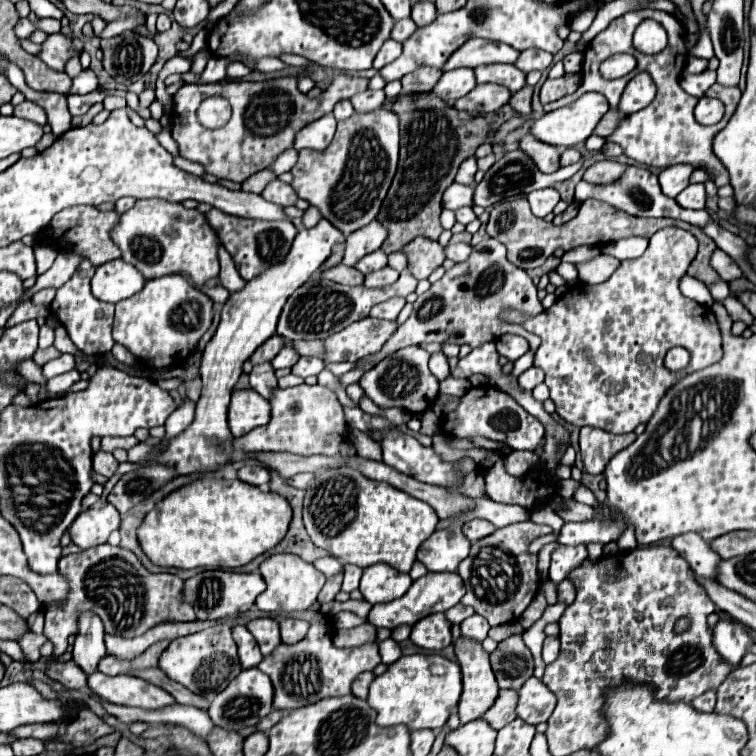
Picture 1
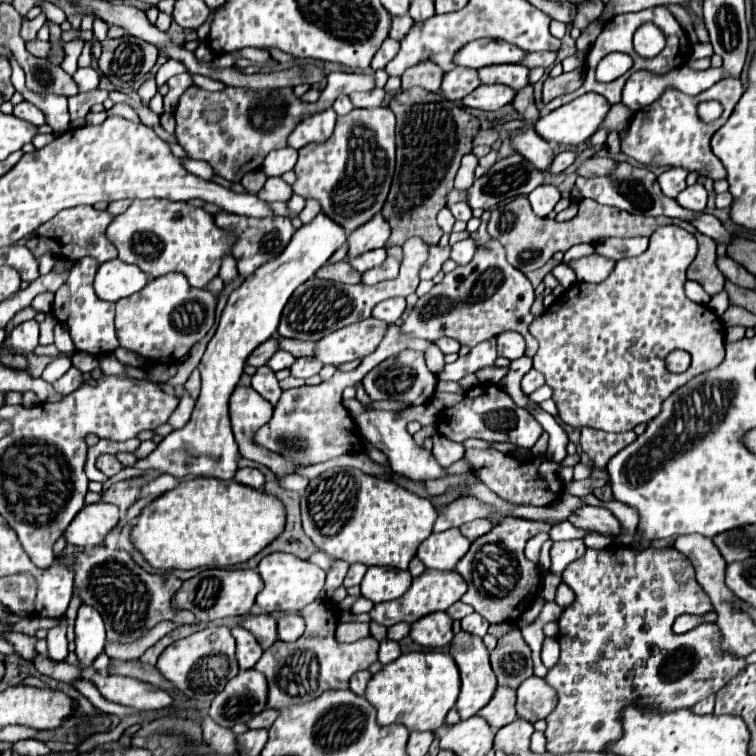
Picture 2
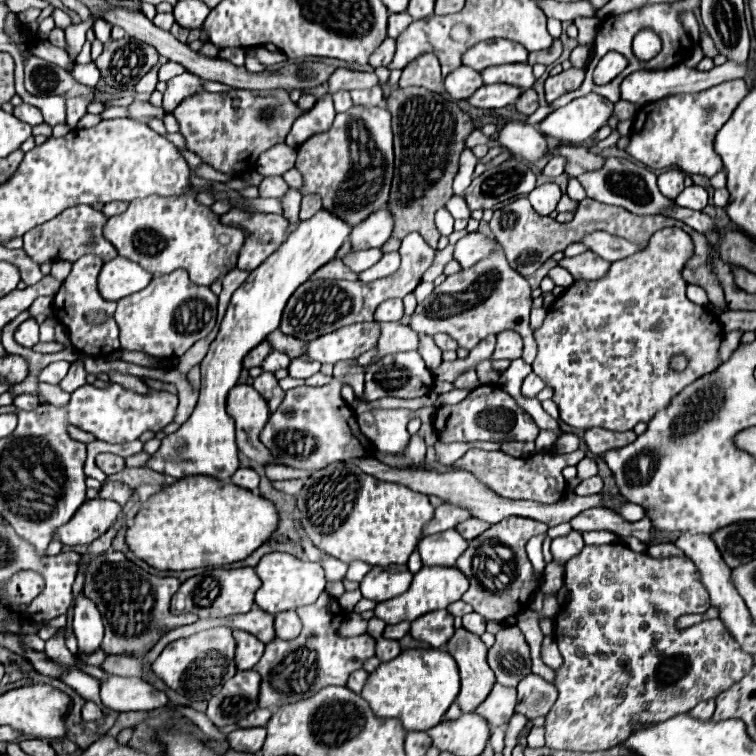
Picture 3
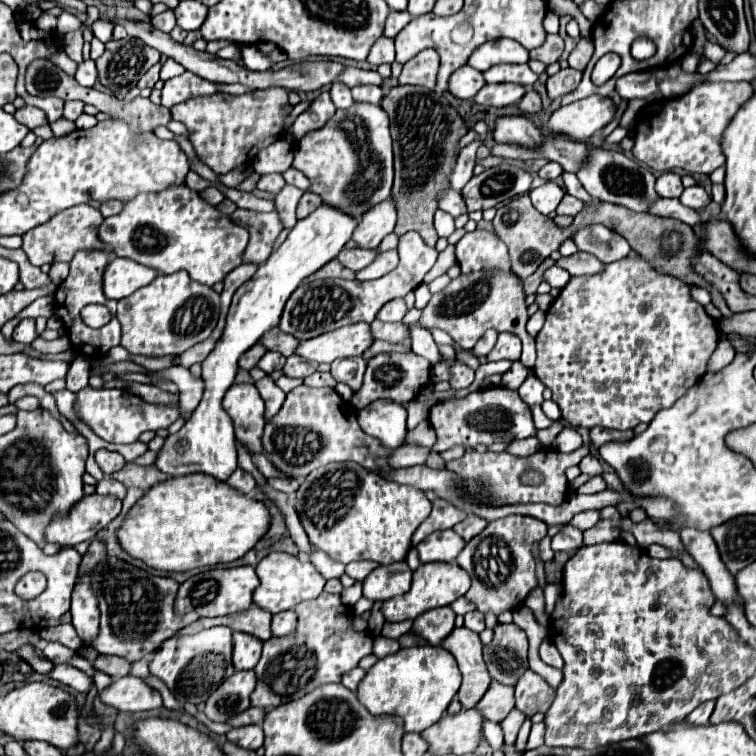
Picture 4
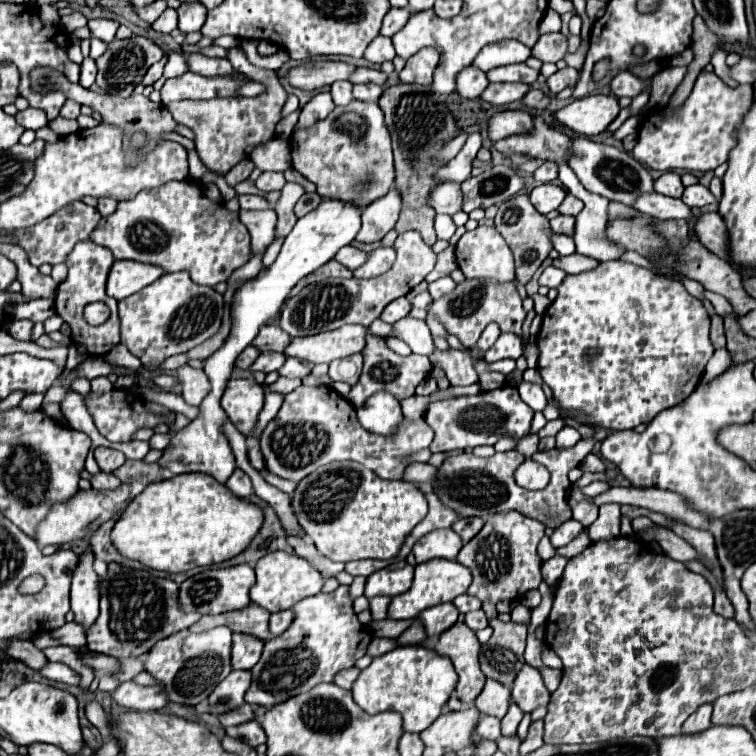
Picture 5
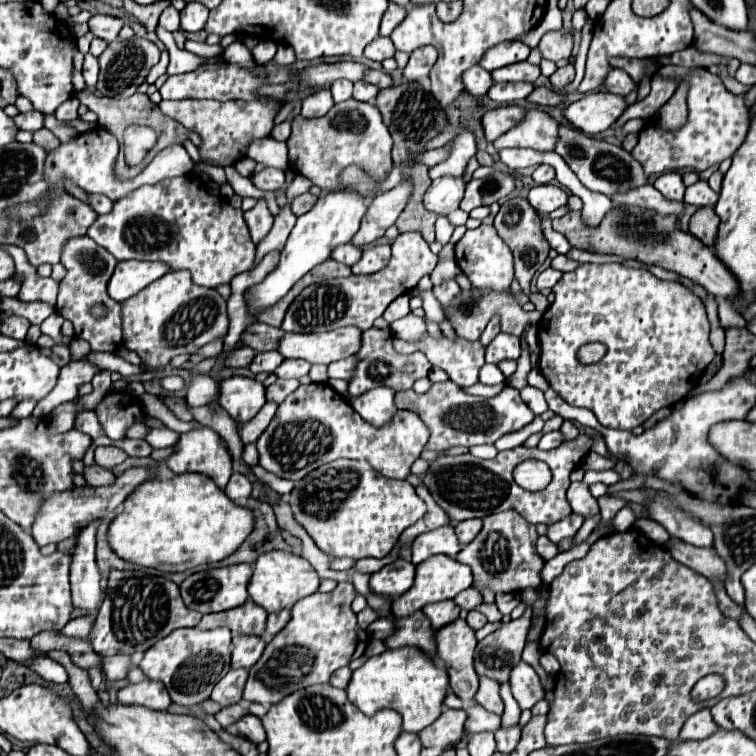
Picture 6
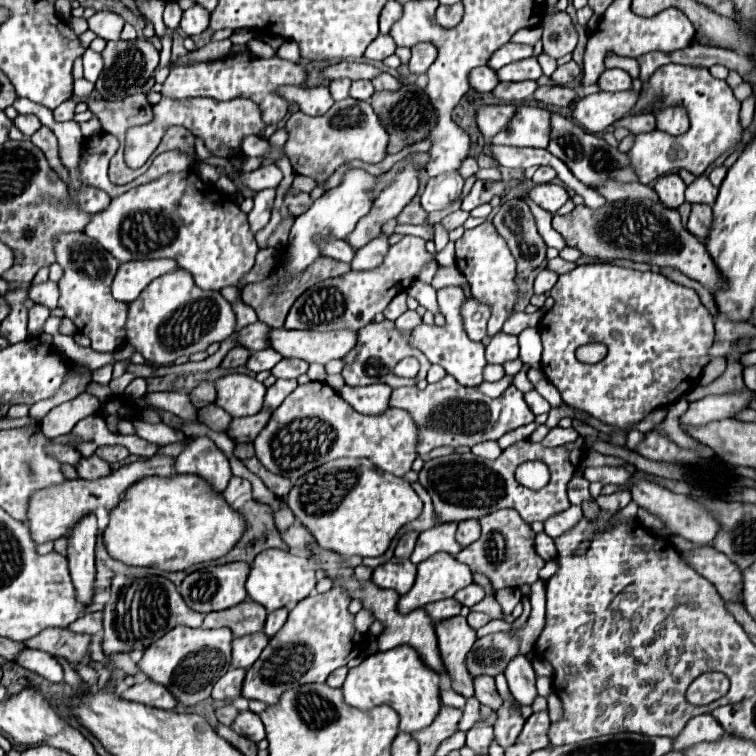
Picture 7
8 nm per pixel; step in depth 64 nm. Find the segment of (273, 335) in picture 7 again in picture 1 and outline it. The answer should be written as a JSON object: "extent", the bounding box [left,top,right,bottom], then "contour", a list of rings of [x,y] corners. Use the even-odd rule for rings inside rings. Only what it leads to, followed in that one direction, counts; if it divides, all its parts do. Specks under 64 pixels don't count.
{"extent":[326,318,398,362],"contour":[[[372,318],[358,320],[356,324],[326,338],[326,362],[356,362],[368,354],[374,354],[386,344],[386,340],[396,332],[396,328],[398,322],[388,324],[388,320],[372,320]]]}

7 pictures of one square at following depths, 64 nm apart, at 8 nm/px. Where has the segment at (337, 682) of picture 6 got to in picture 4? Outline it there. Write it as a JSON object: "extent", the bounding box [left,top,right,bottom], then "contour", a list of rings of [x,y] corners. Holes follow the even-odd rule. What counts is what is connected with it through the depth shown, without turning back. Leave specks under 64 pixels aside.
{"extent":[342,668,366,690],"contour":[[[354,668],[352,672],[346,672],[344,676],[342,676],[342,684],[346,686],[346,688],[350,688],[350,690],[358,690],[358,684],[362,682],[362,678],[366,676],[366,670],[362,670],[362,668]]]}

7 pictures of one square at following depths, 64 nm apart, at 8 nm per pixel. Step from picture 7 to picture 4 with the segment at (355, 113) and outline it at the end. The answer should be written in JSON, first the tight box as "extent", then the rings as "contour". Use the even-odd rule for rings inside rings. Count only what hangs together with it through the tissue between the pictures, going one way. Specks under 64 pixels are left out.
{"extent":[292,102,394,220],"contour":[[[354,102],[352,108],[338,110],[324,128],[298,140],[292,166],[310,180],[310,192],[320,194],[324,204],[360,220],[366,210],[390,198],[394,168],[388,126],[388,114],[380,106]]]}

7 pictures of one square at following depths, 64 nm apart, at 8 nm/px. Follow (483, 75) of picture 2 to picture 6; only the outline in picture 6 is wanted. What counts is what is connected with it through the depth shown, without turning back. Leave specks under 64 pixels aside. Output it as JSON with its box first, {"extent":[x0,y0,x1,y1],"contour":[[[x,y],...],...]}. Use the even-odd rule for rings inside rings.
{"extent":[490,62,540,82],"contour":[[[520,62],[520,64],[510,64],[508,68],[498,68],[496,72],[490,74],[494,82],[534,82],[540,76],[540,68],[528,62]]]}

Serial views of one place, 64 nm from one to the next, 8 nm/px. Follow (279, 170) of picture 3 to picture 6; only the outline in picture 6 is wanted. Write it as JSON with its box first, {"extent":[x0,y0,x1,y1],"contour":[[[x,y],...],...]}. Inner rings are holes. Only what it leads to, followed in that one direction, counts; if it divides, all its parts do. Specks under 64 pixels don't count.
{"extent":[246,138,288,170],"contour":[[[272,138],[254,140],[248,146],[246,156],[256,160],[258,164],[262,164],[264,168],[278,168],[278,170],[288,168],[288,148],[286,148],[286,142],[276,142]]]}

